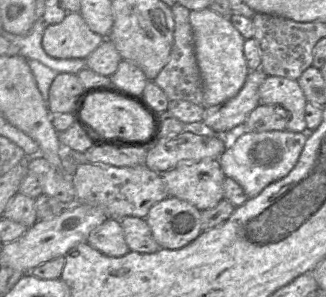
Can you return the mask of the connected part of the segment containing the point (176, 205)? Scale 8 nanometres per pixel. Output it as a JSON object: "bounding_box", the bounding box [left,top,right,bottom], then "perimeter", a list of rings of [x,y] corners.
{"bounding_box":[146,196,202,249],"perimeter":[[[172,196],[154,204],[146,221],[156,242],[166,249],[180,249],[202,232],[201,211]]]}

